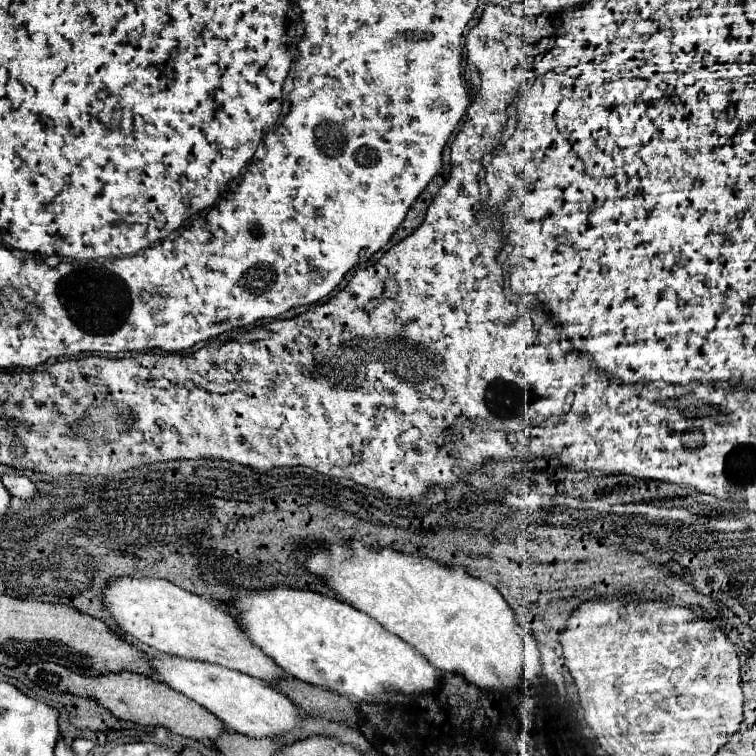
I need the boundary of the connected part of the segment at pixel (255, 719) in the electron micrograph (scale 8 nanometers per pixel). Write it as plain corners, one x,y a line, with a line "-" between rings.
150,652
150,662
154,668
154,678
192,698
194,702
208,708
214,716
218,716
230,732
240,732
244,736
284,736
284,732
292,732
300,722
300,712
288,696
280,696
276,688
268,688
268,684
260,678
252,678
248,674
240,674
238,670
230,670
216,664
204,664
198,660
186,660
180,656

